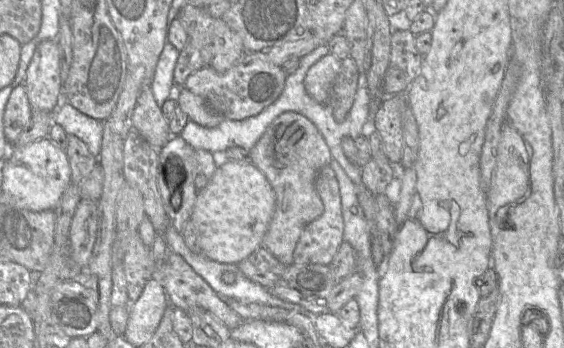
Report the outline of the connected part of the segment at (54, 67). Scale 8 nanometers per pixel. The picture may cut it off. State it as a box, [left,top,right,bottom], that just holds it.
[24,40,63,113]

